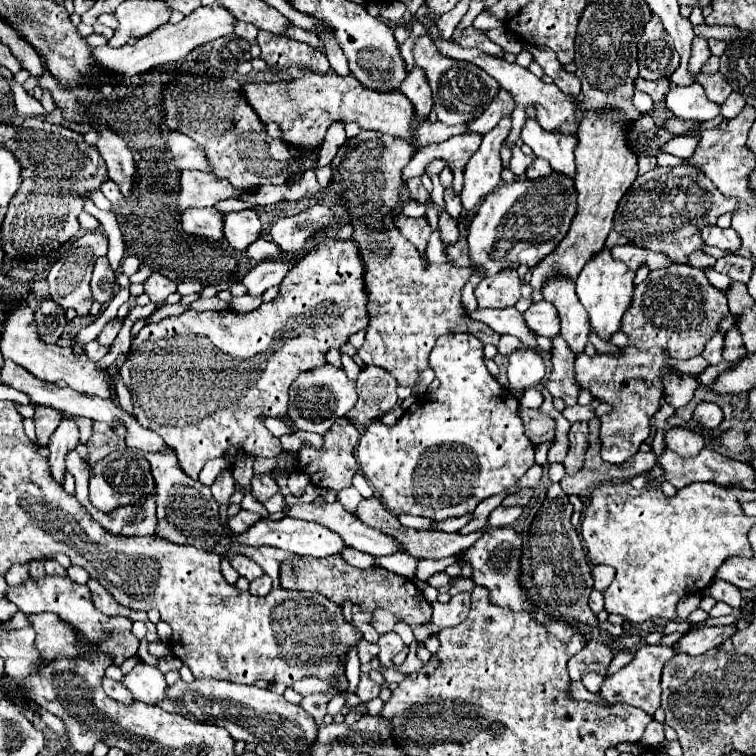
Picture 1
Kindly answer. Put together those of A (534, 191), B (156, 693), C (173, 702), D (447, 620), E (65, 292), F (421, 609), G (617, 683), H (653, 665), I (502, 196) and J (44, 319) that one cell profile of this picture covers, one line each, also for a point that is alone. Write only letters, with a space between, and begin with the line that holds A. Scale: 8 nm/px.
A I
B
C
D
E
F
G H
J

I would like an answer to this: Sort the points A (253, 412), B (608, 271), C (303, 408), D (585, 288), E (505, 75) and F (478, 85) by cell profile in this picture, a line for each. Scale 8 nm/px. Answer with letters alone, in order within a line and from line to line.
A
B D
C
E
F

